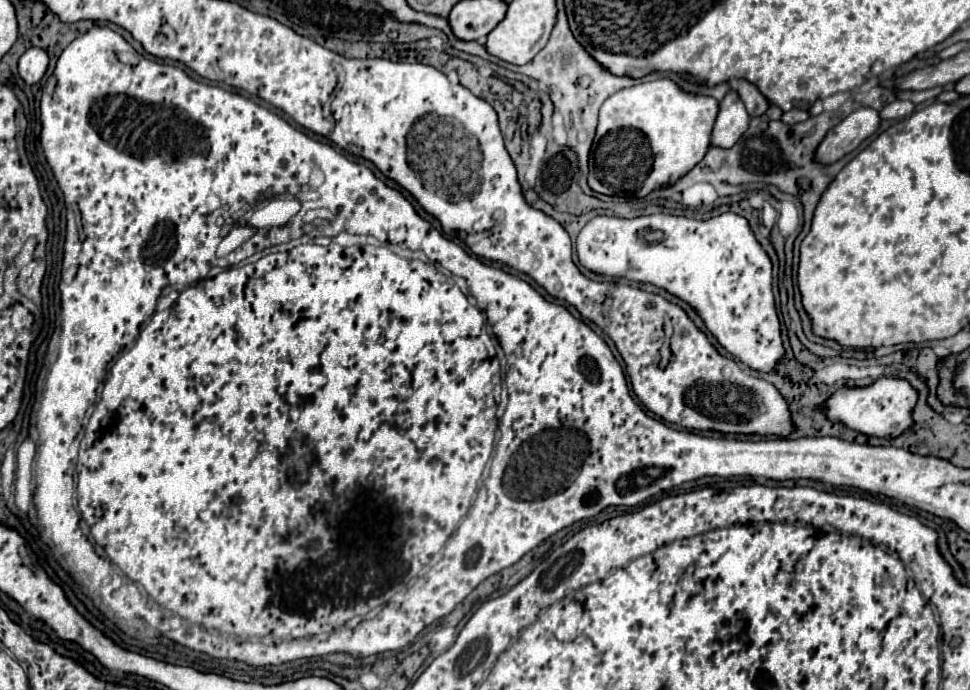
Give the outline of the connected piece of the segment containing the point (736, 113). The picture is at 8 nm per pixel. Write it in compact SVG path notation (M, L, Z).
M730 90L720 102L720 112L712 130L712 144L720 148L732 148L738 138L746 132L750 124L750 116L744 108L736 90Z

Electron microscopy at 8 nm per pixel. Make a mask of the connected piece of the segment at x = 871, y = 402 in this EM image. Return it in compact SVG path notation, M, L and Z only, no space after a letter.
M884 376L864 388L846 388L846 386L840 388L824 402L822 410L830 422L840 422L842 426L866 436L890 440L900 436L906 428L914 426L912 412L916 400L918 400L918 390L908 380Z

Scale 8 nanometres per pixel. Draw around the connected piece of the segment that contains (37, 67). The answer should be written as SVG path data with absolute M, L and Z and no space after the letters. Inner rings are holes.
M28 48L20 56L20 76L26 84L36 84L48 68L48 54L42 48Z

